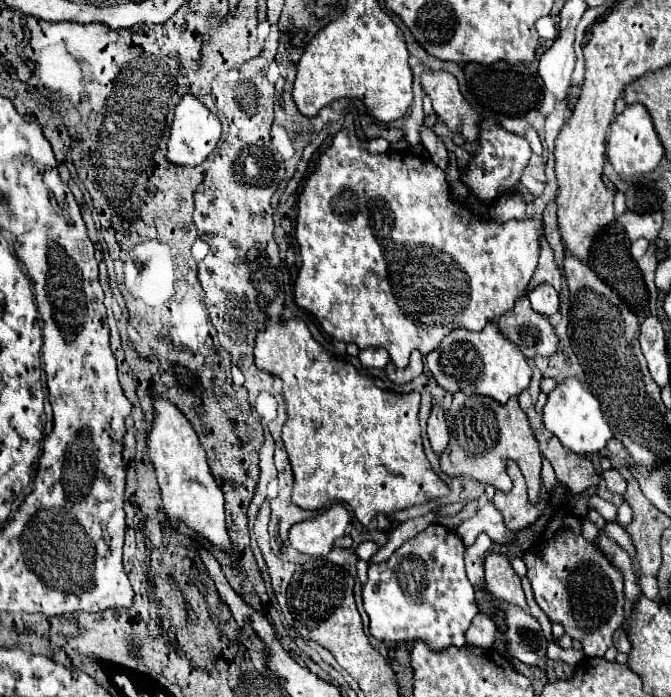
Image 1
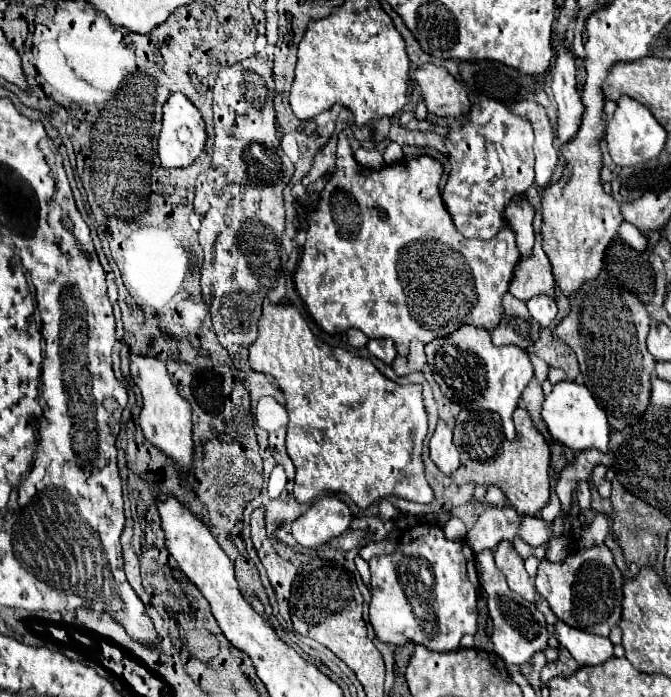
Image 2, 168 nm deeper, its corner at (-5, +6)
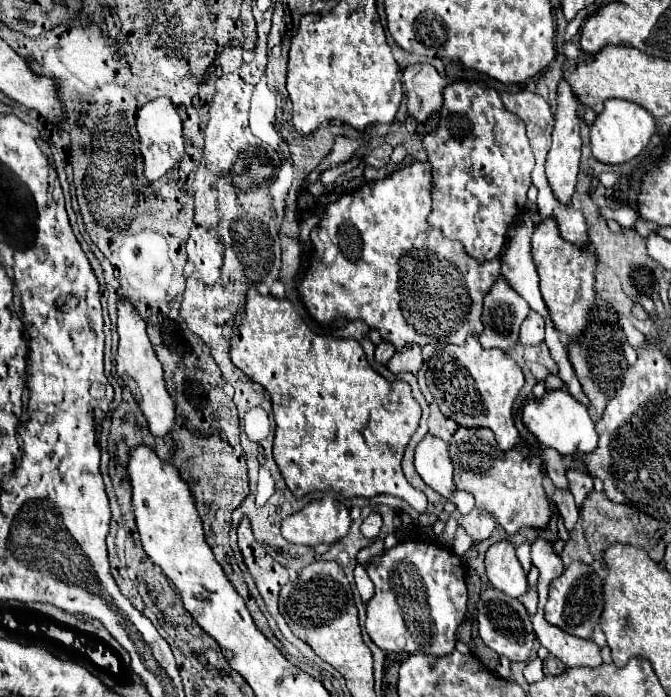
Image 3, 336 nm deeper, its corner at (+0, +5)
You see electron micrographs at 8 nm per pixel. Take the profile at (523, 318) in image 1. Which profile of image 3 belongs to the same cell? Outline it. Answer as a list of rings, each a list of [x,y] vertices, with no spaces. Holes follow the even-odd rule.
[[[498,277],[492,289],[484,295],[484,331],[478,341],[486,349],[512,349],[518,343],[518,331],[528,313],[530,305],[526,305],[526,301],[522,301],[522,297],[510,289],[504,277]]]

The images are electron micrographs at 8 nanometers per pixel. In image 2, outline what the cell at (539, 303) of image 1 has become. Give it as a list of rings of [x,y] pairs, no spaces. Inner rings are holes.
[[[539,294],[539,296],[533,296],[531,300],[527,300],[527,308],[529,308],[531,316],[543,328],[549,326],[557,316],[557,302],[553,296],[547,296],[547,294]]]

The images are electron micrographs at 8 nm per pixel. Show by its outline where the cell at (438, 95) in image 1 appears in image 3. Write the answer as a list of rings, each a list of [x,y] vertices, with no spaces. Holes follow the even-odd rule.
[[[430,63],[406,67],[402,71],[402,83],[406,89],[408,115],[418,123],[424,123],[430,113],[442,107],[442,89],[446,87],[446,79]]]

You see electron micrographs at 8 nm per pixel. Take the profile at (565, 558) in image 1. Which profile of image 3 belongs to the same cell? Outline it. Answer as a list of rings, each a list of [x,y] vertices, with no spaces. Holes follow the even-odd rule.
[[[576,561],[550,583],[548,603],[544,607],[544,619],[550,625],[580,639],[590,639],[592,627],[600,621],[600,615],[602,615],[602,579],[590,565]]]

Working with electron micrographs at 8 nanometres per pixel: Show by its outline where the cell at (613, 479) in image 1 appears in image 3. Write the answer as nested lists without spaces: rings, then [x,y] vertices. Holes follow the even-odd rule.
[[[568,471],[568,485],[570,485],[570,493],[576,499],[576,505],[580,505],[586,499],[586,495],[594,489],[590,475],[580,471]]]

